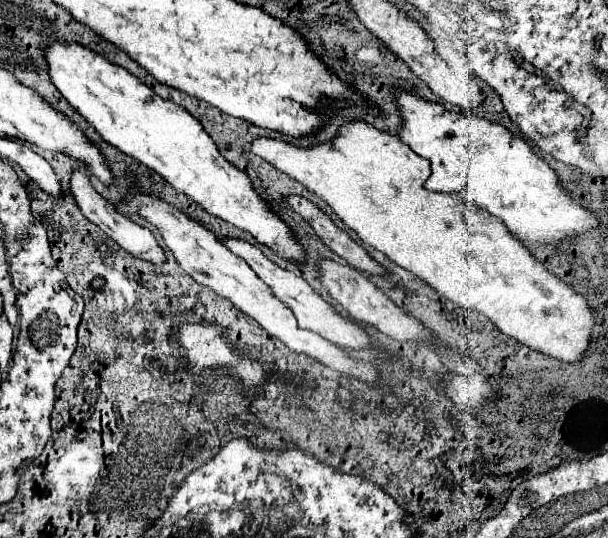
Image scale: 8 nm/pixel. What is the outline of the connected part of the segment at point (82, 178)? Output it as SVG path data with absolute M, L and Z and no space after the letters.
M74 169L72 175L70 175L70 193L72 193L72 197L76 199L80 211L84 213L84 217L90 219L92 223L96 223L96 225L98 225L108 237L112 237L122 249L126 249L128 253L132 253L132 255L136 255L136 257L140 257L140 259L146 259L146 261L150 261L150 263L164 263L164 261L166 261L166 259L164 259L164 251L162 251L162 247L156 243L154 233L152 233L150 229L146 229L146 227L142 227L142 225L130 221L128 217L120 215L120 213L114 209L114 205L110 205L110 203L92 187L90 177L88 177L86 173L82 173L80 169Z

